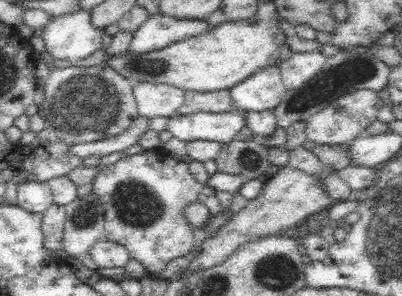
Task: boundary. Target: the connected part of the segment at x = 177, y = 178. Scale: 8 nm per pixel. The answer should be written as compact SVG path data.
M147 149L136 155L124 156L111 165L101 166L91 184L91 192L97 195L103 206L103 239L125 246L130 251L130 257L140 261L147 272L162 270L171 259L187 255L195 247L193 225L183 215L185 207L195 202L207 206L209 219L203 229L208 226L213 217L222 211L221 204L215 196L216 191L207 184L195 180L195 177L189 172L189 163L173 158L162 150Z

